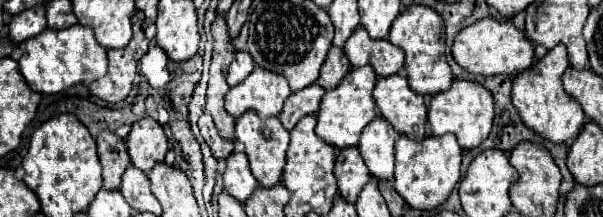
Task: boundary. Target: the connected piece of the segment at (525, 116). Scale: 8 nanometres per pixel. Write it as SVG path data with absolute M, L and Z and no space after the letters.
M556 44L556 48L548 50L546 56L540 58L538 62L534 62L530 70L516 74L512 80L514 82L512 84L512 104L520 112L524 124L534 128L538 134L542 134L544 138L548 138L552 142L572 142L578 136L582 124L586 122L584 114L580 112L580 104L576 104L576 100L568 100L568 96L564 96L562 74L566 70L566 66L568 66L568 52L566 52L564 44Z

